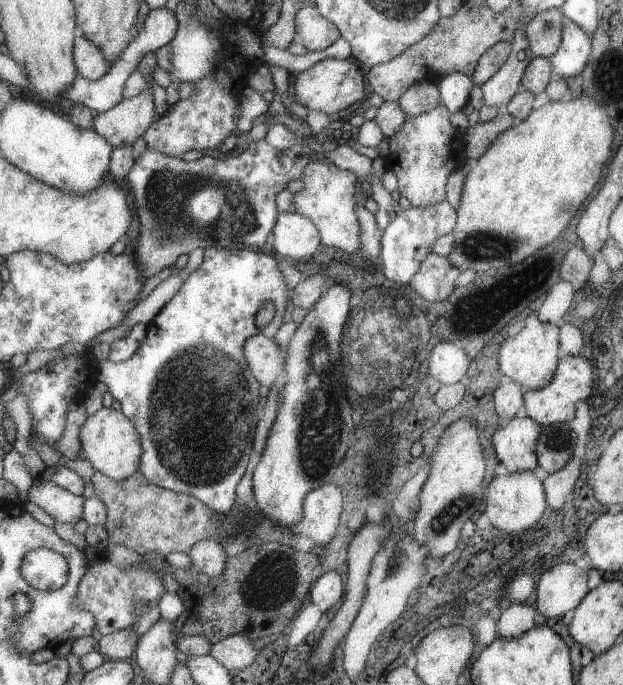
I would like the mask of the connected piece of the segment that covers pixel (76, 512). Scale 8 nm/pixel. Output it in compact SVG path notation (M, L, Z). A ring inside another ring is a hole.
M55 482L35 484L31 490L31 502L59 524L75 526L85 516L85 498L59 488Z

